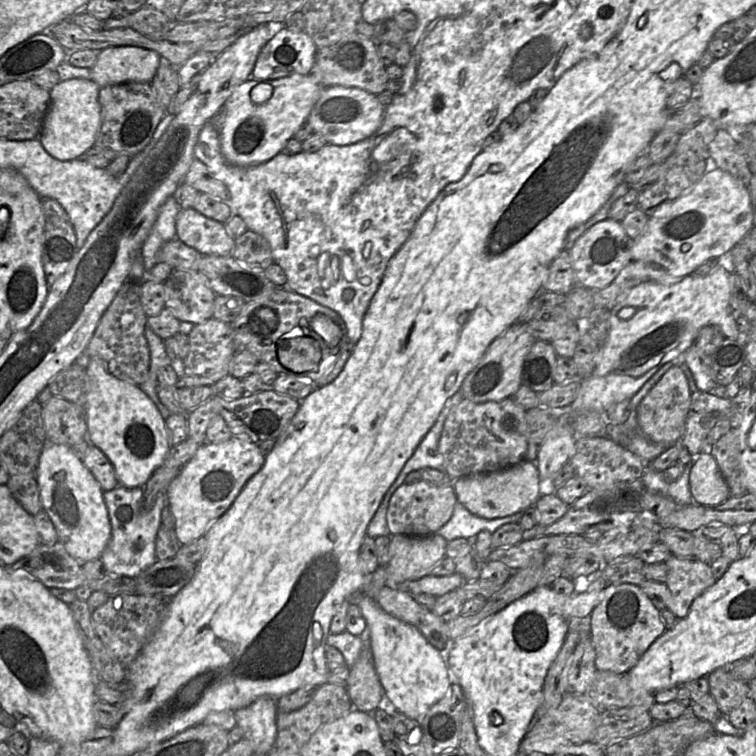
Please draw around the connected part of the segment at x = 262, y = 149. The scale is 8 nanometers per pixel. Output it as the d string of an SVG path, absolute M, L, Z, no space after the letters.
M293 74L278 79L247 79L226 100L222 110L224 125L220 134L226 161L239 167L265 163L281 153L288 140L305 123L319 98L322 87L312 74Z

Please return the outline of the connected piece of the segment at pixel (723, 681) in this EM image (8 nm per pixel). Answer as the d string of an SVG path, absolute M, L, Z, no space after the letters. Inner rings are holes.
M719 668L707 676L710 694L717 702L720 713L728 716L739 707L742 701L750 696L748 683L736 679L729 668Z

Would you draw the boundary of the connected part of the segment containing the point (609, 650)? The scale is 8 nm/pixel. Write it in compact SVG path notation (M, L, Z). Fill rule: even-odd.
M608 585L603 591L602 600L591 614L591 641L596 653L596 669L616 674L627 673L666 630L660 610L639 585Z

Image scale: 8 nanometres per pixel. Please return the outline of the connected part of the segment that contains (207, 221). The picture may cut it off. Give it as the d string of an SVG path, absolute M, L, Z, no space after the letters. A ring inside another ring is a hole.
M193 207L180 209L176 238L201 255L233 257L235 238L225 223L208 218Z

